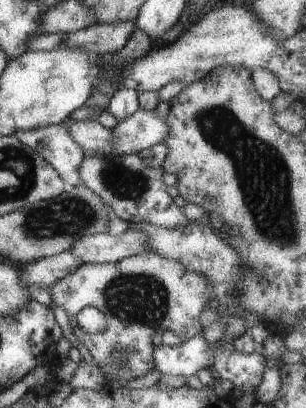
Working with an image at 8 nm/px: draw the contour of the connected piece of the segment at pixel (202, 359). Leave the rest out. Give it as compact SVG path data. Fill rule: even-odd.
M195 334L176 346L154 346L153 361L161 374L187 377L208 368L212 364L212 354L206 339Z

